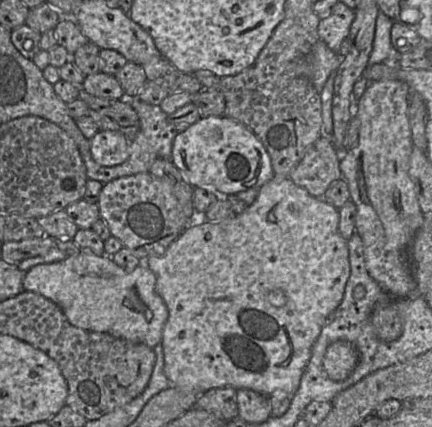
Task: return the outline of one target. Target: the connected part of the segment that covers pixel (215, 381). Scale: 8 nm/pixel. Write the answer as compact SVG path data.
M274 176L260 187L254 202L242 213L220 221L205 220L198 225L189 225L168 247L163 255L152 255L144 264L156 276L156 292L168 309L168 318L163 328L161 344L164 353L164 373L172 386L185 392L201 395L222 387L251 389L268 397L277 389L293 395L310 358L312 347L320 335L326 317L339 306L350 276L348 240L338 229L339 210L322 198L312 196L306 189L297 186L289 177Z

